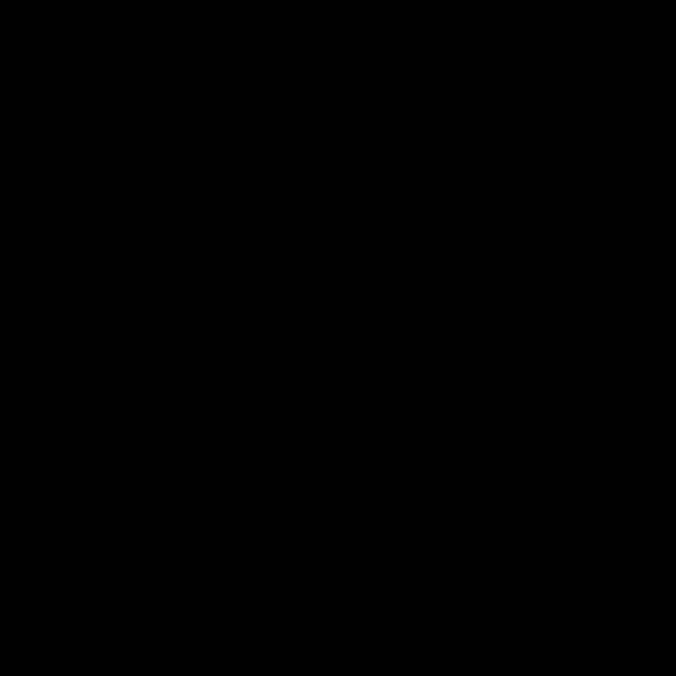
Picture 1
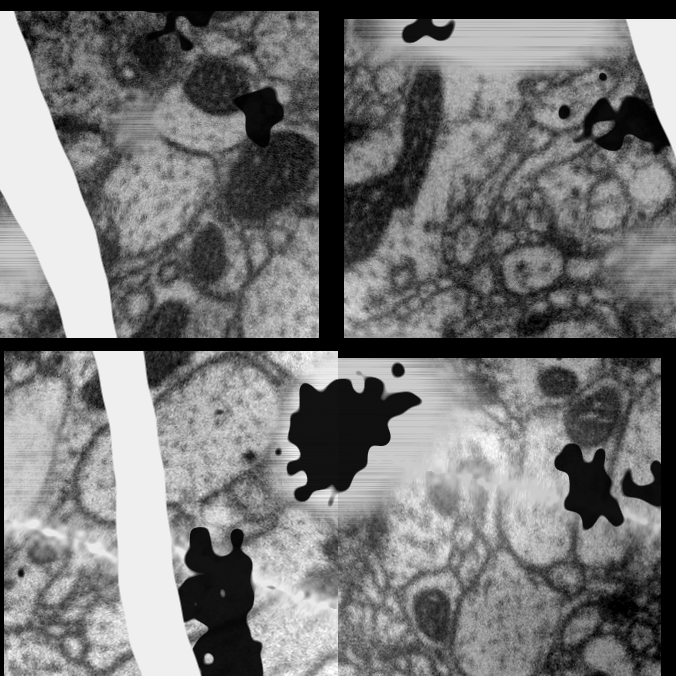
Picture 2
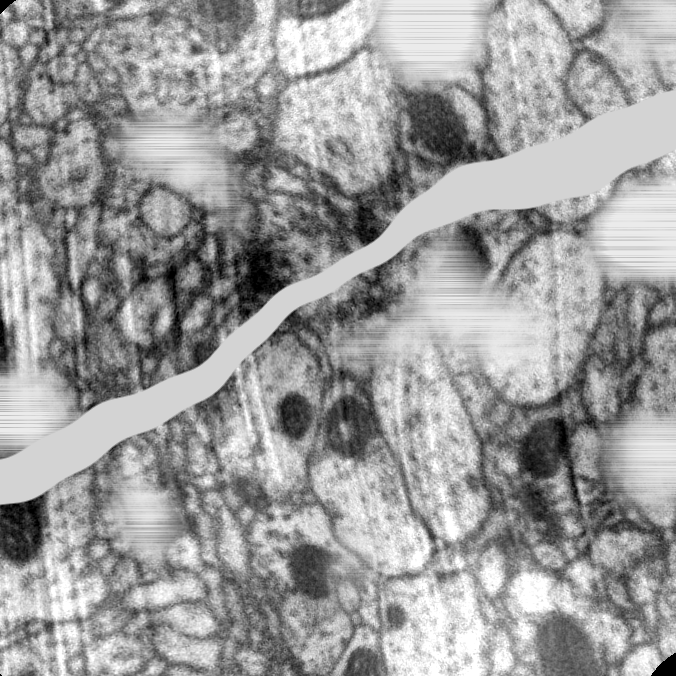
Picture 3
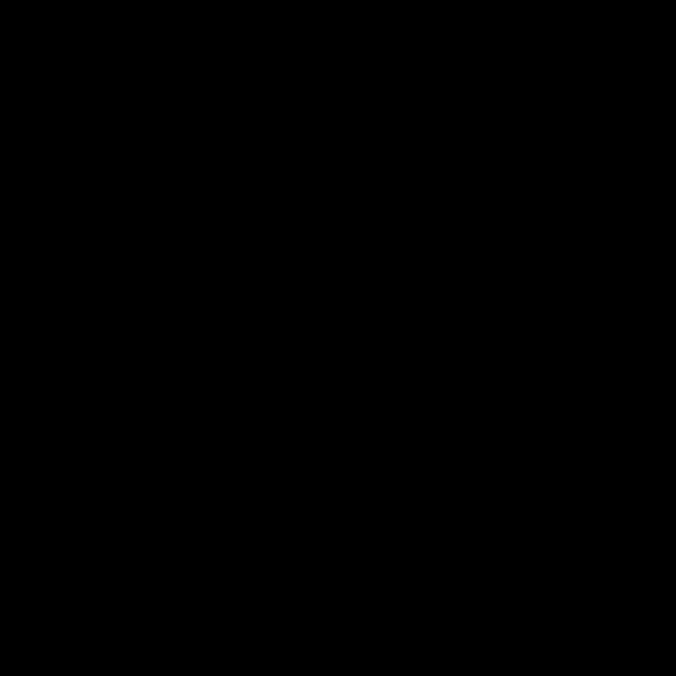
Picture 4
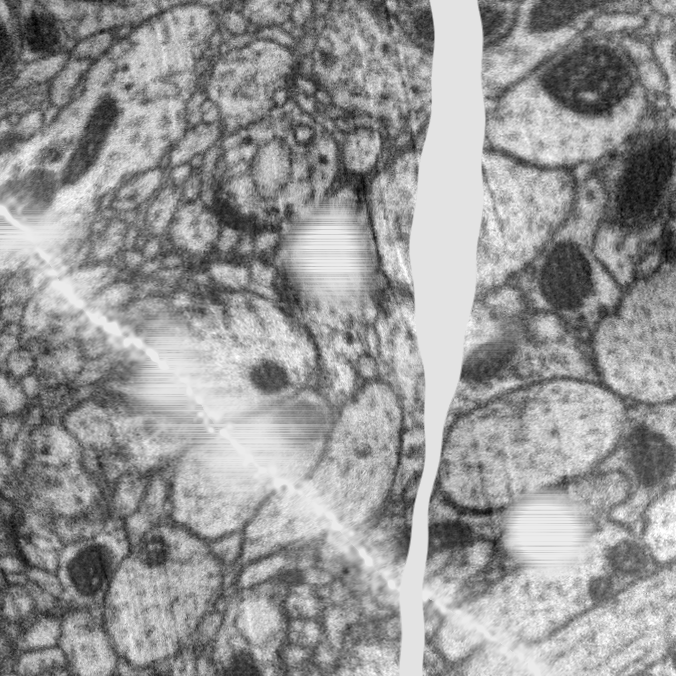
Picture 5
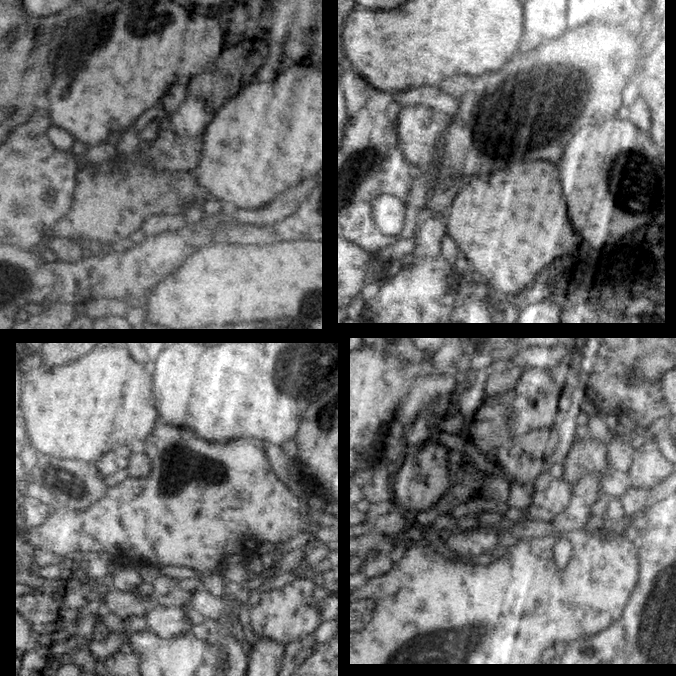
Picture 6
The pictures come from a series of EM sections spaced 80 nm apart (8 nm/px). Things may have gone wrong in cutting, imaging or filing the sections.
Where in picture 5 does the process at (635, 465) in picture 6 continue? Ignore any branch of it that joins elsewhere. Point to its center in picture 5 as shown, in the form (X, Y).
(263, 7)

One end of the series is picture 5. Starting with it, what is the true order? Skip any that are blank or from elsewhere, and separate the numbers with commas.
5, 3, 2, 6

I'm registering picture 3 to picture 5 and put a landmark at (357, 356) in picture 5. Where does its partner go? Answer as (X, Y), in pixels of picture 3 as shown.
(363, 324)

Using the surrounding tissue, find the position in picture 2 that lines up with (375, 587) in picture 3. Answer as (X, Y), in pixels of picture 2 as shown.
(490, 547)

